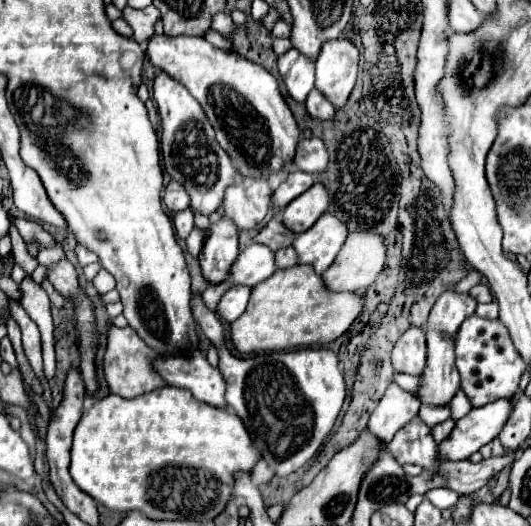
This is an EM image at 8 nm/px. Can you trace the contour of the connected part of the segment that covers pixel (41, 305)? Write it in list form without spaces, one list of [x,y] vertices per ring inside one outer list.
[[[26,275],[24,281],[20,283],[22,287],[22,307],[30,315],[30,319],[38,325],[40,335],[42,335],[42,353],[44,353],[44,375],[50,379],[56,371],[56,359],[54,359],[54,323],[52,323],[52,313],[50,313],[50,299],[46,291],[42,289],[40,283],[32,279],[32,275]]]

